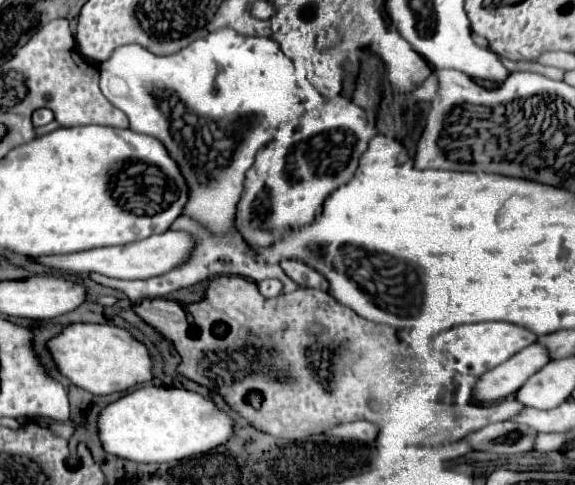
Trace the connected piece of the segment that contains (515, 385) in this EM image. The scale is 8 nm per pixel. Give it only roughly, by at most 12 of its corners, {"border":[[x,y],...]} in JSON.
{"border":[[539,342],[483,374],[477,402],[503,400],[549,362]]}

